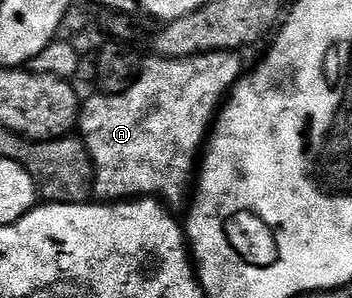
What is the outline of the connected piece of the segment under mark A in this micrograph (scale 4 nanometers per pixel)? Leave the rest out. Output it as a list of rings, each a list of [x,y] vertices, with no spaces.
[[[235,51],[199,53],[195,57],[155,55],[152,61],[142,62],[139,76],[124,93],[98,95],[84,100],[77,129],[95,165],[94,196],[103,203],[140,197],[156,197],[172,206],[181,204],[183,196],[185,201],[197,169],[197,158],[204,148],[217,110],[231,86],[244,76],[245,68],[239,57],[242,56]]]

